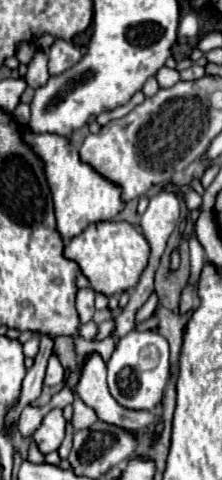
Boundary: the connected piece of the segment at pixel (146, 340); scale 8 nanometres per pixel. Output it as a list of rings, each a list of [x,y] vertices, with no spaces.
[[[130,331],[118,339],[116,349],[108,361],[108,385],[112,397],[128,409],[152,411],[164,399],[164,391],[170,379],[170,353],[168,341],[154,331]]]

